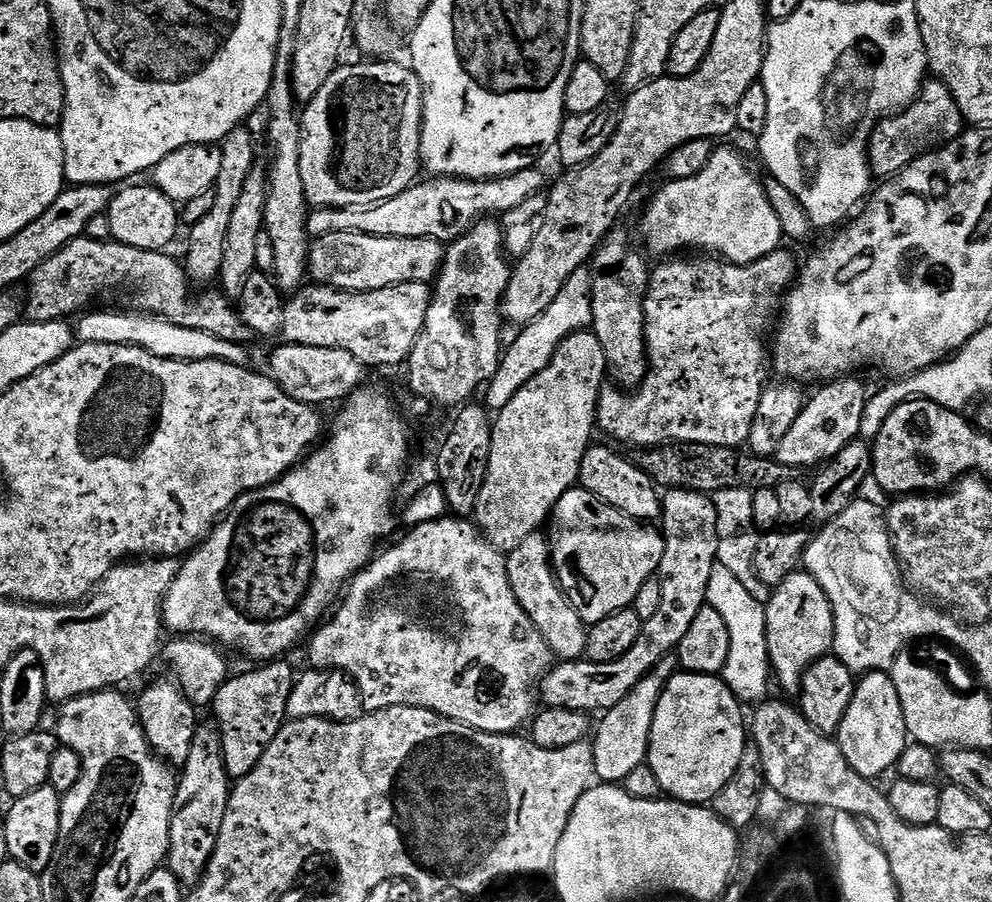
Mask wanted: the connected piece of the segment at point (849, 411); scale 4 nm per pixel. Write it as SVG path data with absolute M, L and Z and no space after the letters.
M841 378L825 383L821 392L807 397L802 414L794 418L794 426L782 438L782 446L778 446L774 459L786 466L811 469L832 460L851 440L860 436L860 427L864 411L870 399L870 392L864 389L860 378Z

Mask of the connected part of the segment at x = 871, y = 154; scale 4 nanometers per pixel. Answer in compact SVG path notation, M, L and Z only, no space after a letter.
M925 79L920 95L910 107L903 112L895 113L877 123L868 143L868 165L876 178L896 176L910 162L928 152L935 152L945 144L954 142L965 131L966 121L960 113L958 102L950 94L950 90L940 80Z

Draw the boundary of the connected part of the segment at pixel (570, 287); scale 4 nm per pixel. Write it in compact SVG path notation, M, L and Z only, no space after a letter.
M582 267L574 270L574 274L570 274L570 278L566 278L566 286L562 286L558 298L554 298L554 302L550 302L546 314L542 314L534 322L523 325L519 329L520 337L509 348L507 345L506 351L500 357L500 365L494 378L489 380L486 385L487 407L492 410L504 408L506 402L510 402L510 398L514 398L514 394L518 394L518 390L522 390L522 386L526 386L526 382L530 382L530 378L542 374L542 370L546 370L546 366L550 366L558 346L562 346L562 342L566 342L566 338L570 338L576 332L591 329L591 327L592 274L587 267Z

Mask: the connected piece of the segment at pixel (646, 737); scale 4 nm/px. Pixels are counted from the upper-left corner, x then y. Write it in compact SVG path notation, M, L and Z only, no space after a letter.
M675 655L662 658L651 676L642 678L618 706L614 706L609 712L599 717L594 728L594 739L591 741L594 754L594 766L596 767L595 779L606 784L622 782L630 774L630 770L638 770L638 766L648 759L648 743L652 737L652 723L656 707L660 701L660 695L664 692L664 686L671 676L678 671L678 660Z

